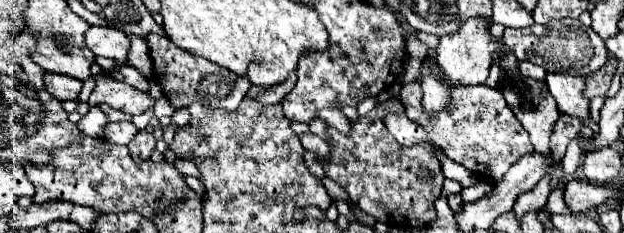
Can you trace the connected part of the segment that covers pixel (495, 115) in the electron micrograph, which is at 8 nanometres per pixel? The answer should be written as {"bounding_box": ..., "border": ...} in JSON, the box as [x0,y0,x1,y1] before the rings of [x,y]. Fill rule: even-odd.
{"bounding_box":[400,78,534,184],"border":[[[420,78],[402,86],[400,102],[406,108],[406,116],[424,126],[430,140],[438,144],[448,154],[448,158],[470,170],[472,176],[478,180],[484,178],[496,184],[504,178],[508,168],[516,164],[516,160],[520,160],[524,154],[534,152],[528,132],[522,128],[518,118],[508,108],[502,92],[496,88],[488,88],[484,84],[456,88],[450,106],[436,116],[424,114],[420,98],[422,98]]]}

